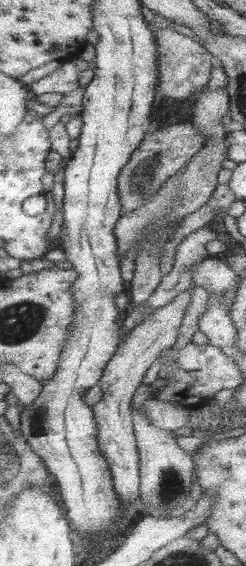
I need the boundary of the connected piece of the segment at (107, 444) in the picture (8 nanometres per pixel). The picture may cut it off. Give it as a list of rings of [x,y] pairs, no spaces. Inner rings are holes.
[[[193,288],[179,293],[169,305],[157,308],[149,319],[143,320],[143,323],[129,331],[127,340],[111,358],[104,369],[104,376],[100,379],[99,385],[104,390],[105,397],[94,406],[95,420],[99,428],[99,451],[102,451],[103,457],[107,460],[115,489],[125,503],[141,502],[141,463],[138,438],[134,430],[133,397],[151,365],[161,357],[163,351],[171,351],[177,344],[183,318],[187,314],[191,300],[193,300]]]

